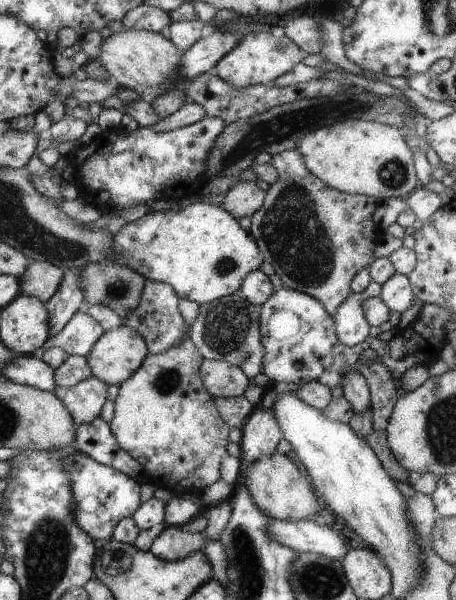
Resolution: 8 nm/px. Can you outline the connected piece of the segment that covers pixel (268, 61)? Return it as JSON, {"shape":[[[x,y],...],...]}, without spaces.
{"shape":[[[268,29],[258,33],[248,33],[230,52],[213,67],[216,75],[226,80],[232,87],[245,88],[253,85],[269,85],[282,74],[289,72],[302,62],[308,54],[299,48],[287,35],[273,36]]]}

